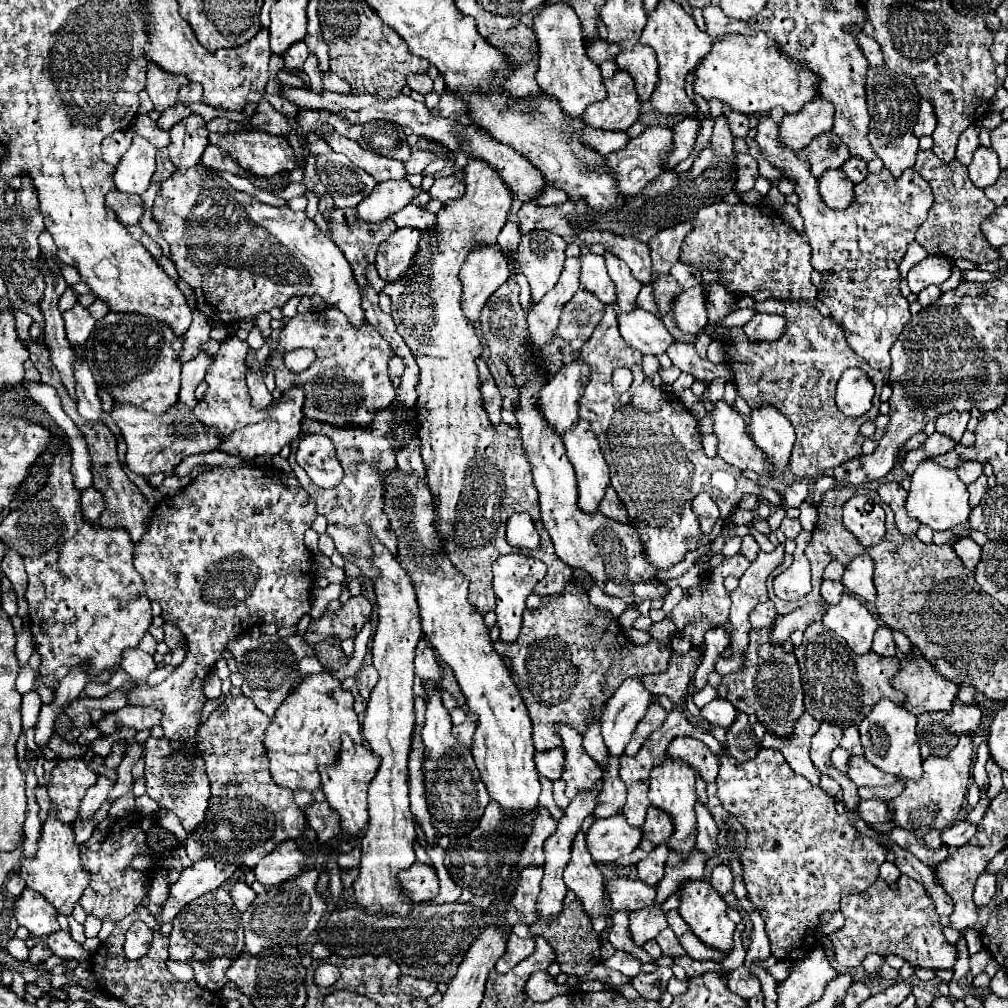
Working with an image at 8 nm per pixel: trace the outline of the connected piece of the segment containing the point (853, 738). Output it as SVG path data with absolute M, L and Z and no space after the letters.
M848 726L846 732L844 732L844 738L840 740L840 746L844 750L848 750L850 754L856 754L856 756L862 756L862 744L860 744L860 734L858 734L858 726Z

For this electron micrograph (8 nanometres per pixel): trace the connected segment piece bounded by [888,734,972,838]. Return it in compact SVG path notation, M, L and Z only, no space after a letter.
M962 734L956 748L948 752L946 756L928 756L922 762L924 774L918 782L906 782L904 792L890 800L890 808L894 810L892 822L918 838L924 836L924 832L936 828L944 830L948 828L956 818L964 804L968 786L970 786L970 766L972 766L972 736Z

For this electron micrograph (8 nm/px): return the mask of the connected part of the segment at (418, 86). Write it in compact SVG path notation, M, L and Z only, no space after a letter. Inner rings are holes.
M408 74L406 84L410 90L420 92L420 94L432 92L432 78L428 74Z

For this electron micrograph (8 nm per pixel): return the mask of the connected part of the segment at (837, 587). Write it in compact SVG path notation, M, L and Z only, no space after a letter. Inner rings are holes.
M824 580L820 592L822 592L822 598L824 598L828 604L838 604L838 602L840 602L840 596L842 596L842 592L844 592L844 586L842 586L842 584L836 584L836 582L832 582L832 580Z

